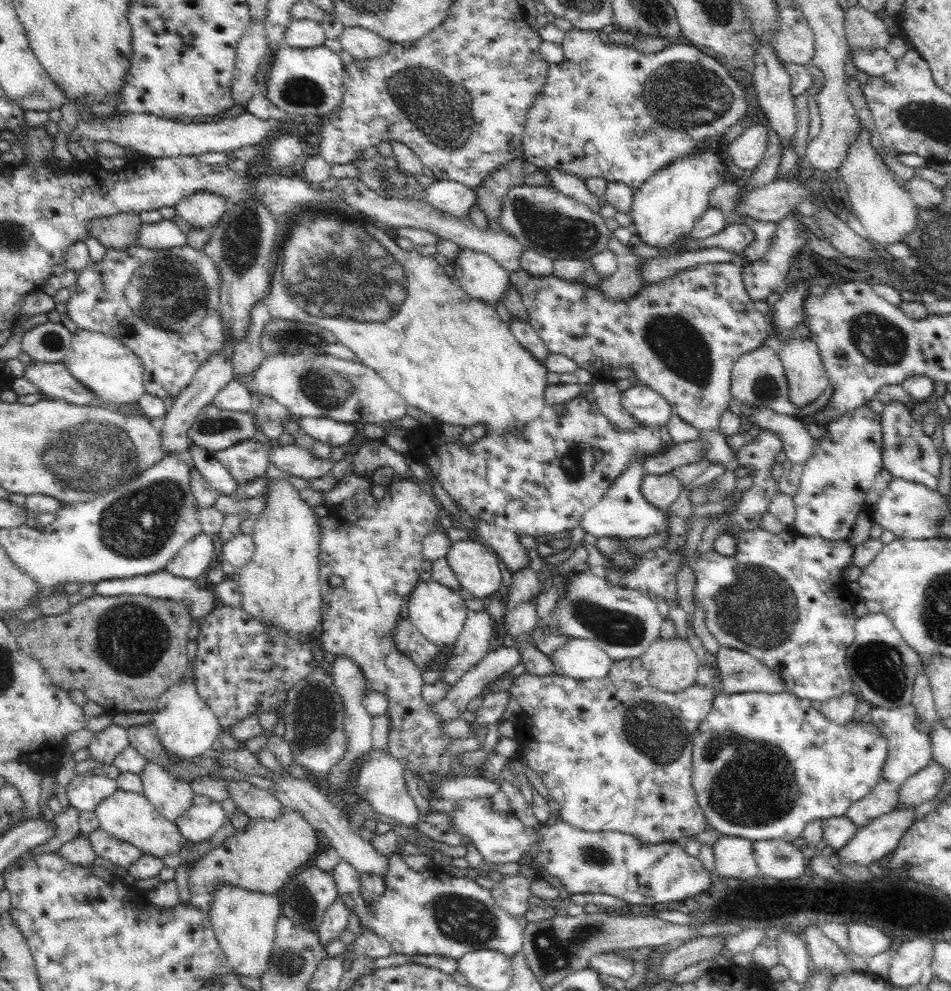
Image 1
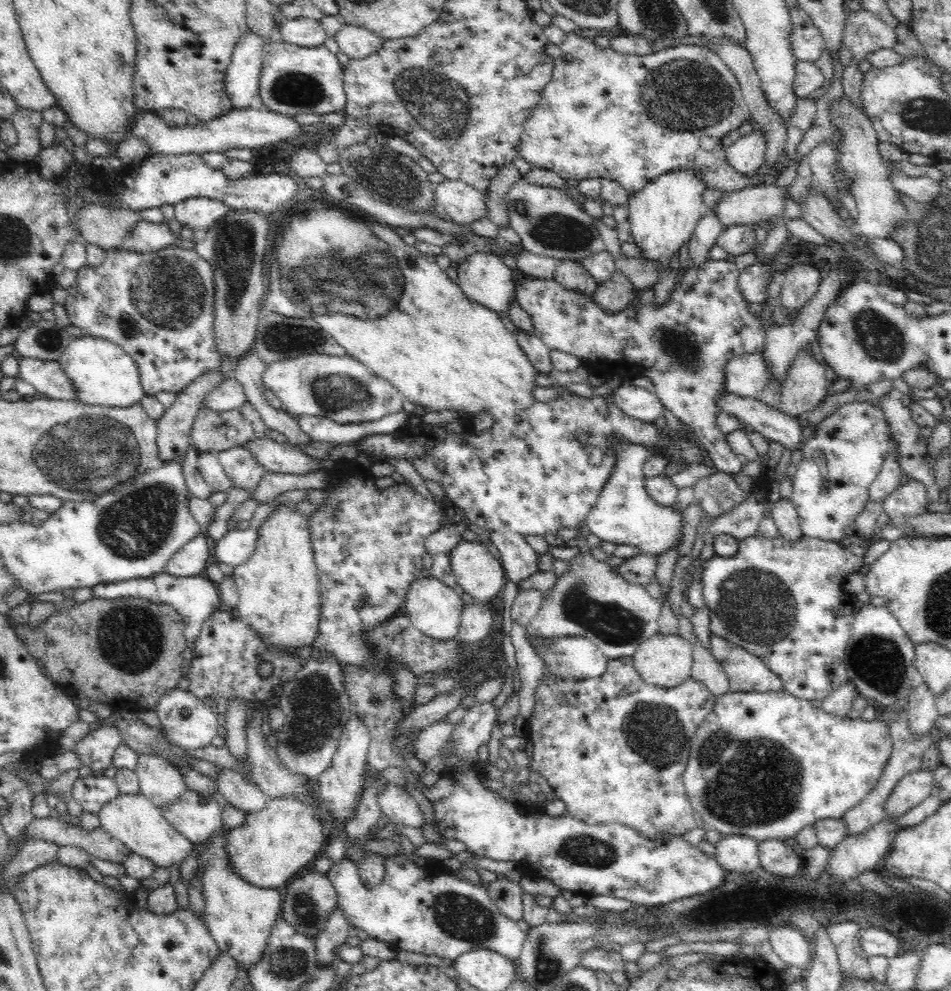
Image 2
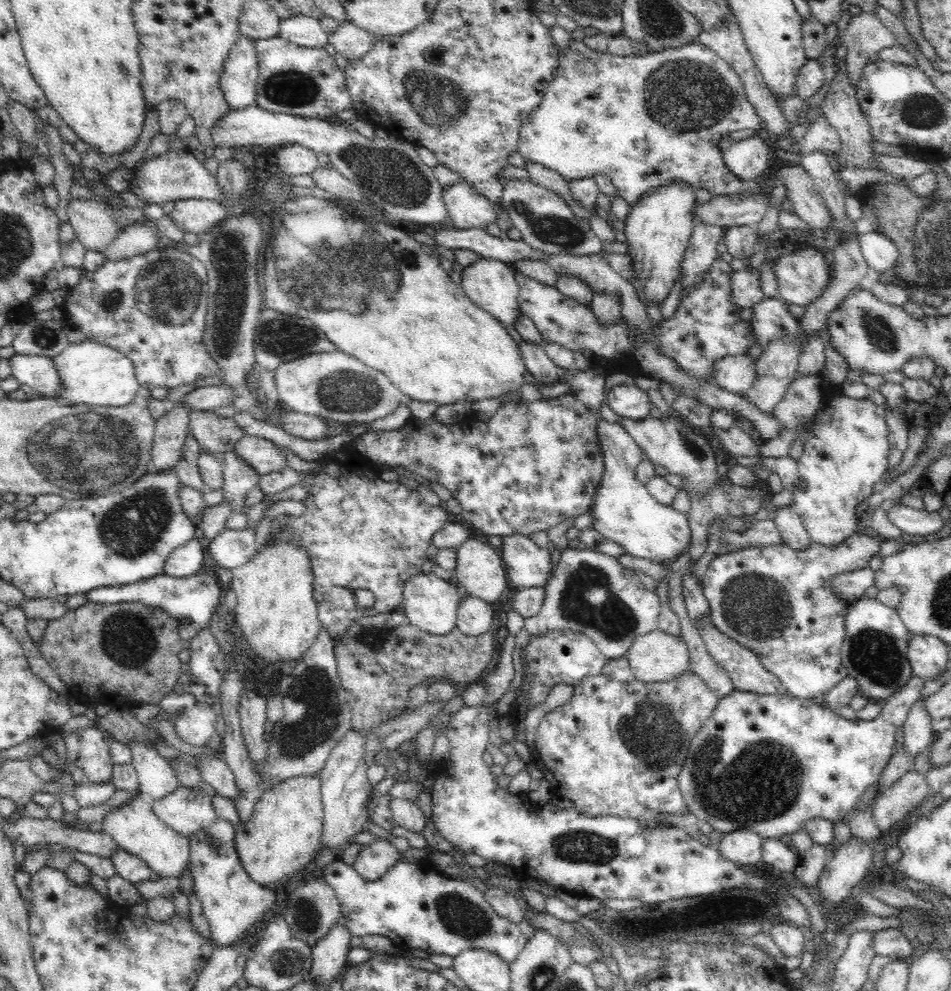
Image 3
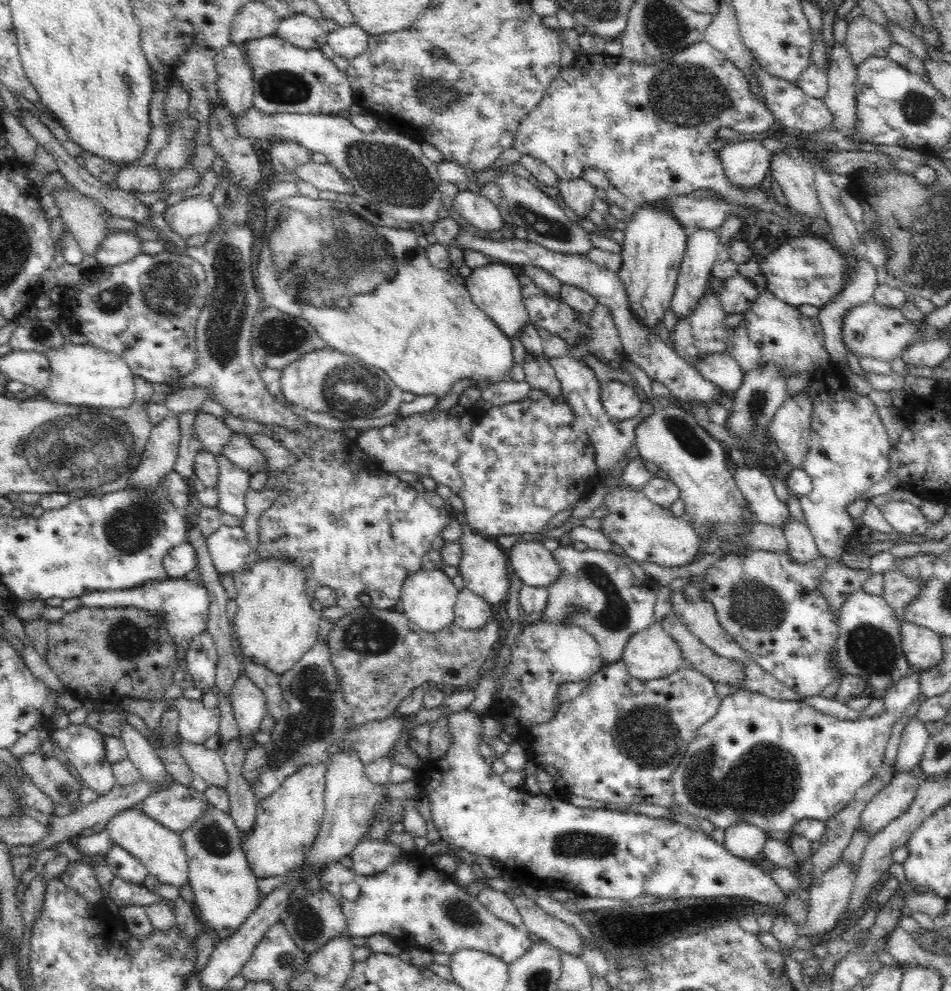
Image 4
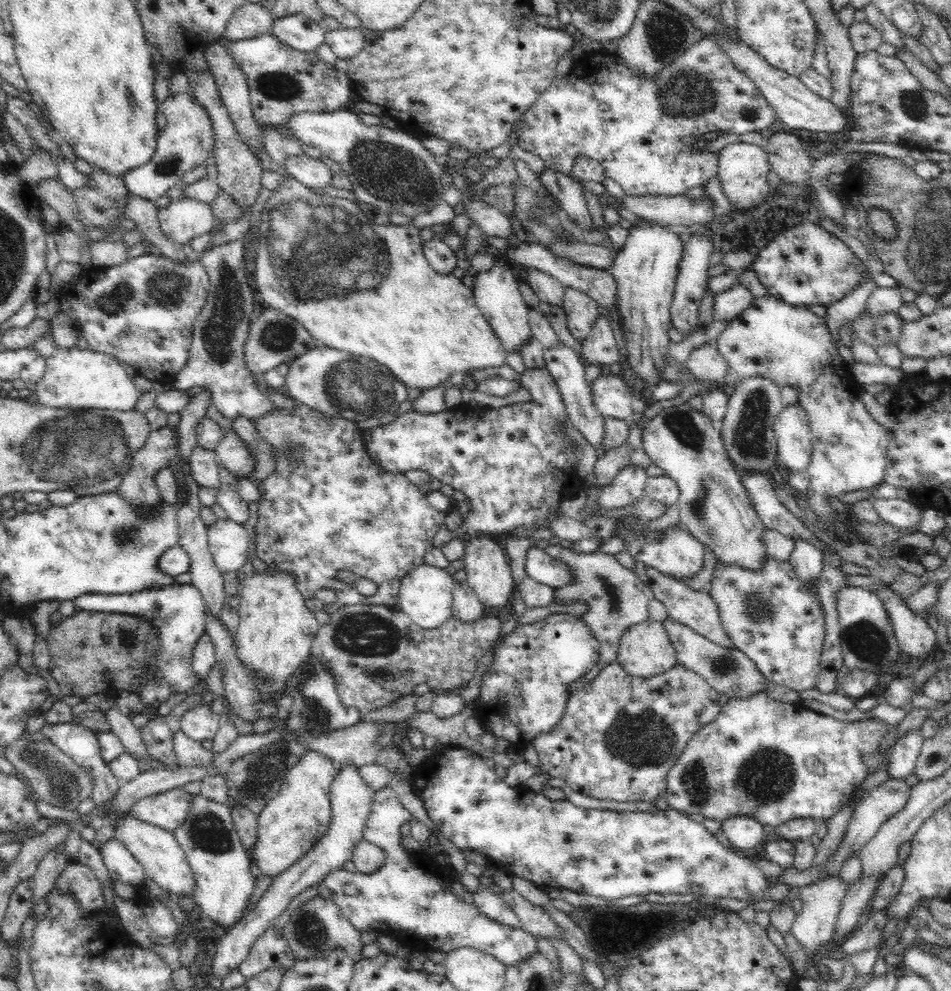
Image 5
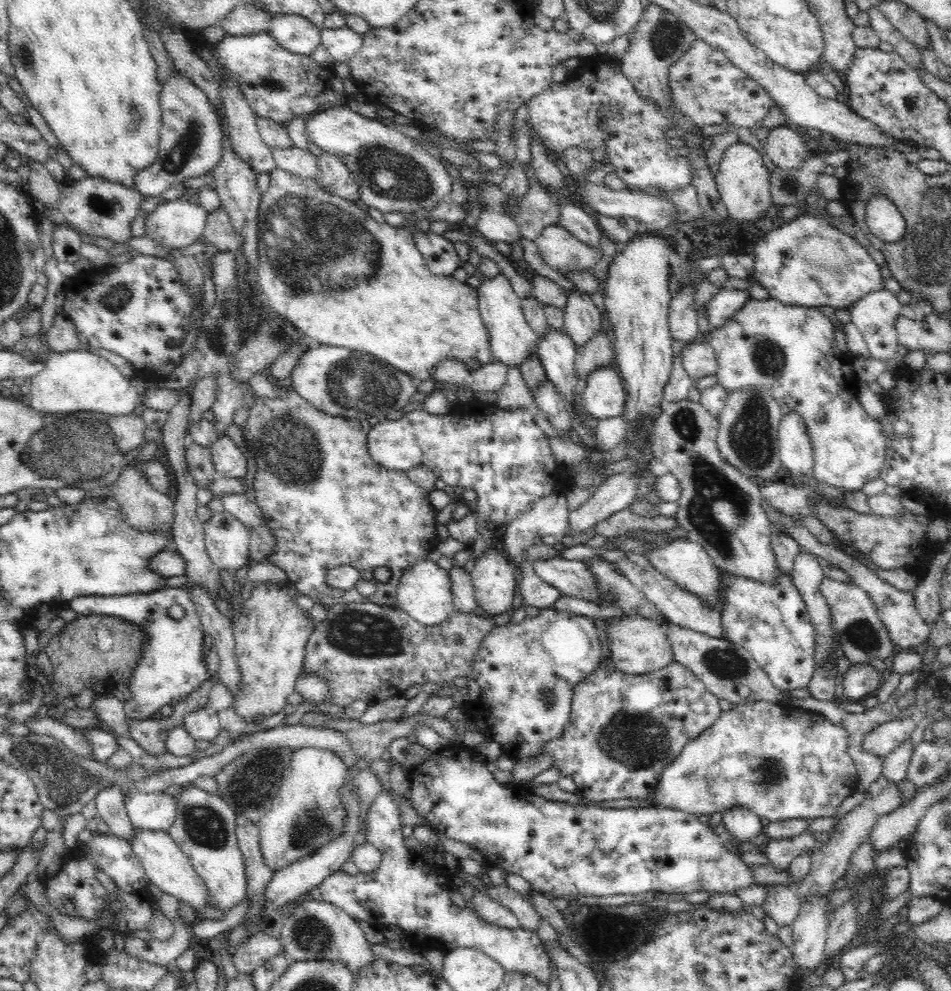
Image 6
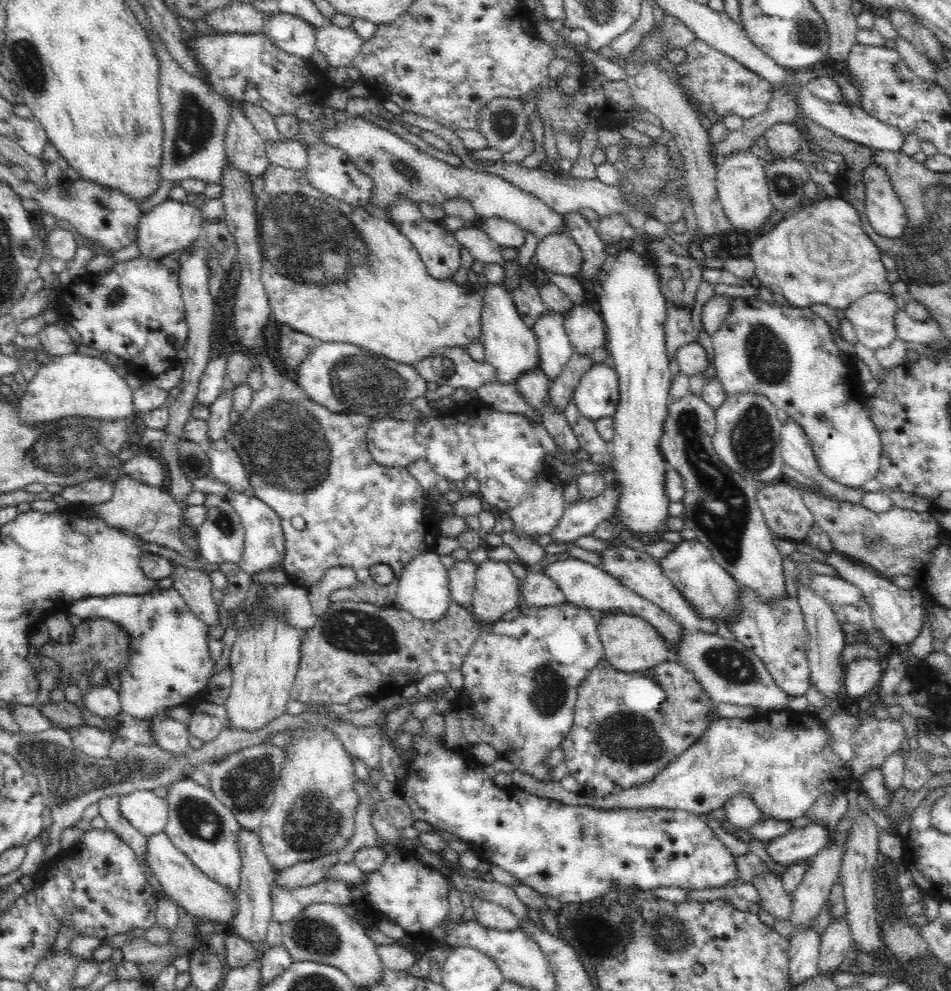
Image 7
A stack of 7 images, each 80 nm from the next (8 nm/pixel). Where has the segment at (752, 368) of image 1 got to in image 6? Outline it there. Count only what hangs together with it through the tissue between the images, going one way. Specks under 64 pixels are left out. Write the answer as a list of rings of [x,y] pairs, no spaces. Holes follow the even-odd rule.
[[[710,342],[690,343],[685,346],[681,355],[682,366],[694,381],[704,376],[716,376],[718,359]]]

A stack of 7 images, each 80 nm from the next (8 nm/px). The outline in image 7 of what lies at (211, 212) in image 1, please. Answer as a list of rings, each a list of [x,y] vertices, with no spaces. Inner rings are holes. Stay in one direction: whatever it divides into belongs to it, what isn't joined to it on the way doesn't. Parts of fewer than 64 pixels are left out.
[[[167,198],[139,218],[136,242],[140,247],[141,256],[162,258],[174,250],[187,248],[197,236],[202,237],[205,220],[201,209],[191,205],[188,200],[177,201]]]

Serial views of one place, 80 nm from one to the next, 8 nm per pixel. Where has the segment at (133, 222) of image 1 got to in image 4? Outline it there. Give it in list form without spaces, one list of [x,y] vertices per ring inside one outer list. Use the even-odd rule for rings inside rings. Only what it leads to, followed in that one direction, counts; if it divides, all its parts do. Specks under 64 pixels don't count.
[[[61,189],[55,194],[55,201],[65,230],[68,230],[79,242],[83,253],[95,254],[102,241],[112,233],[109,228],[109,214],[96,200],[68,189]]]

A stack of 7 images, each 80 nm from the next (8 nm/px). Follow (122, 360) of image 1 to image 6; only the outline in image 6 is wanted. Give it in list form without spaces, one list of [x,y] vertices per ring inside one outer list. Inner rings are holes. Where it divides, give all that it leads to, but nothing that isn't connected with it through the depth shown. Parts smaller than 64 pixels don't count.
[[[38,332],[38,342],[40,342],[40,354],[43,356],[45,367],[42,372],[28,379],[31,389],[29,391],[32,396],[30,408],[38,412],[104,412],[110,416],[114,414],[133,413],[134,408],[139,403],[140,397],[136,391],[132,379],[124,376],[118,371],[118,368],[108,359],[100,357],[89,350],[68,350],[68,352],[54,352],[49,348],[45,334],[47,332]]]

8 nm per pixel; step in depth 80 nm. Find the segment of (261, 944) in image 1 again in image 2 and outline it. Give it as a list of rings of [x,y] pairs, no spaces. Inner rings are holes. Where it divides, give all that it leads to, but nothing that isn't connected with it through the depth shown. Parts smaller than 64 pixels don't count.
[[[216,830],[211,843],[199,856],[199,870],[203,870],[203,895],[205,898],[204,919],[210,934],[221,951],[226,951],[236,965],[246,974],[261,958],[266,950],[272,927],[280,914],[283,890],[254,886],[230,871],[230,861],[224,851],[226,835]]]

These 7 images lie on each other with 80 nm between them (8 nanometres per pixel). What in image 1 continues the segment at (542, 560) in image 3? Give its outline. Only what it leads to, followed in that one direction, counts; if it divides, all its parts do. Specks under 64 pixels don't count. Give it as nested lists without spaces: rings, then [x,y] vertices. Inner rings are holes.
[[[473,519],[472,521],[476,522],[474,530],[478,540],[479,537],[484,540],[485,545],[492,548],[512,574],[529,567],[531,562],[529,550],[522,546],[518,535],[484,520]]]

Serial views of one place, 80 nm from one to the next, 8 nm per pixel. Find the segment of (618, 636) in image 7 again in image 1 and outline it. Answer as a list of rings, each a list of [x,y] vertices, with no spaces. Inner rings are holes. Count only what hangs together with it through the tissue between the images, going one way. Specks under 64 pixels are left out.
[[[675,637],[668,640],[656,639],[646,649],[640,661],[647,671],[649,683],[662,692],[680,692],[696,685],[700,664],[687,640]]]

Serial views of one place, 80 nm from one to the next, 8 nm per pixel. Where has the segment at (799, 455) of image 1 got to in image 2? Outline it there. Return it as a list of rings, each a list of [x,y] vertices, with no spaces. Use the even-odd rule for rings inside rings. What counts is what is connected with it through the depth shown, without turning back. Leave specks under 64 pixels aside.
[[[724,393],[717,398],[720,411],[737,416],[740,422],[746,422],[749,429],[760,432],[768,442],[778,442],[791,454],[796,450],[802,453],[806,441],[802,440],[803,426],[799,417],[788,416],[784,412],[751,398],[740,398]]]

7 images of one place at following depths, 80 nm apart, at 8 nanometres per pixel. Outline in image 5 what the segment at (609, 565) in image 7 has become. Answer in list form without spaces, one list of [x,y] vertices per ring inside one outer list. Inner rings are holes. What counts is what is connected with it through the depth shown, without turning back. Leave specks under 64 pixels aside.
[[[636,561],[636,568],[634,574],[644,585],[650,587],[654,594],[652,595],[656,600],[664,603],[667,608],[668,617],[673,618],[676,622],[681,622],[689,626],[694,632],[706,637],[706,639],[720,645],[724,649],[734,649],[731,638],[723,629],[717,605],[710,597],[708,592],[696,592],[684,584],[680,584],[673,576],[661,574],[658,570]]]

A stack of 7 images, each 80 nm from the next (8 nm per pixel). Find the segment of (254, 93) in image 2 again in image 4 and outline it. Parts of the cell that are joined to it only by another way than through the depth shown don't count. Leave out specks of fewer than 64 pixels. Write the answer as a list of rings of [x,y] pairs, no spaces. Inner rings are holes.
[[[244,43],[228,44],[216,56],[216,73],[218,73],[218,94],[224,107],[232,114],[246,113],[254,104],[254,73],[246,59]]]

